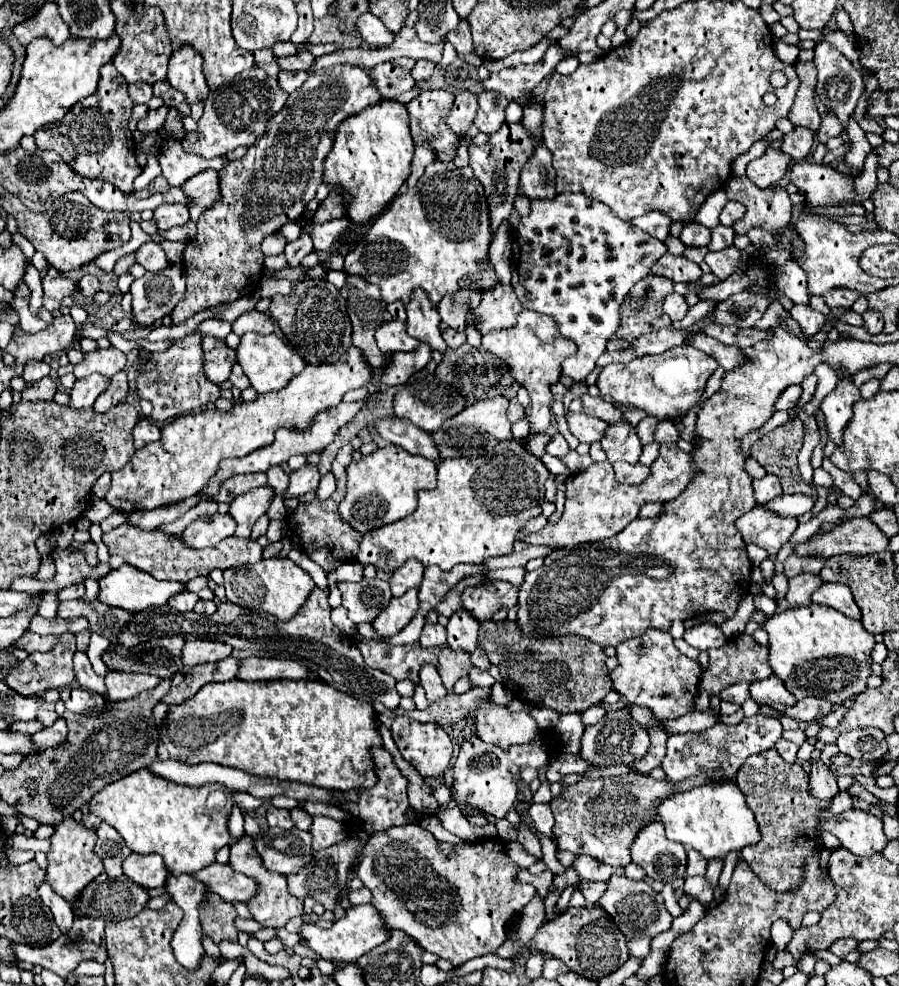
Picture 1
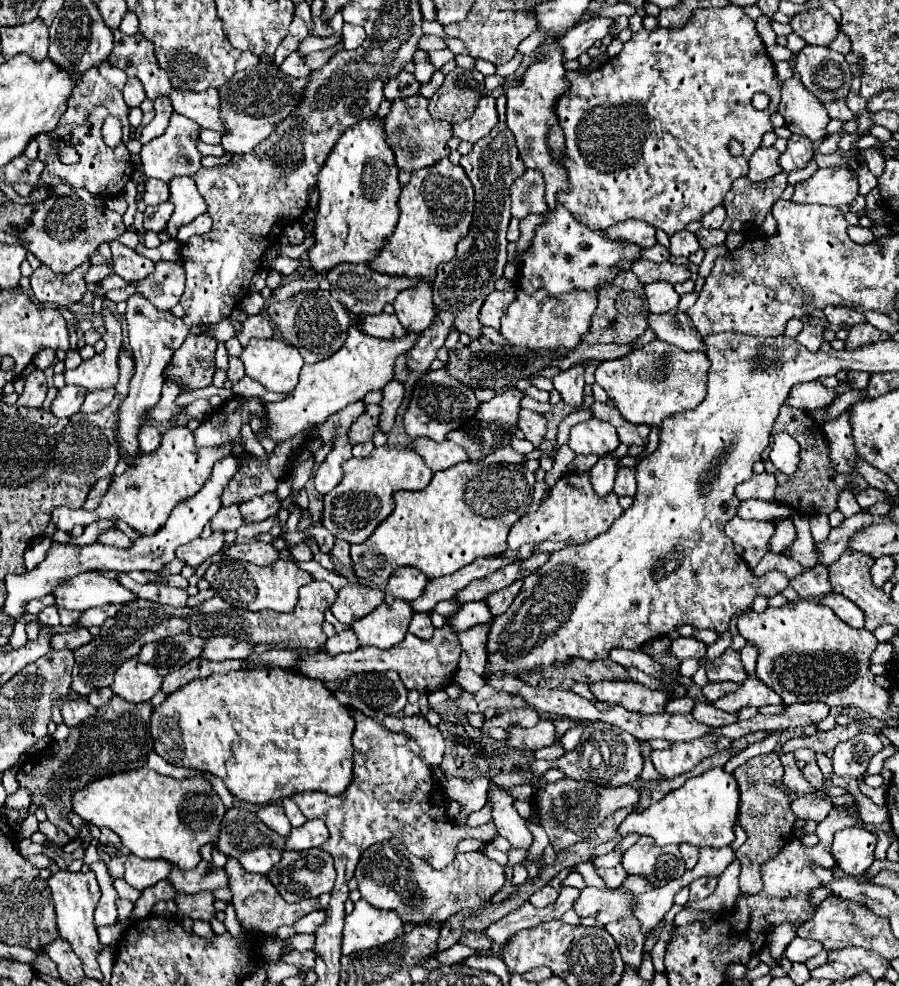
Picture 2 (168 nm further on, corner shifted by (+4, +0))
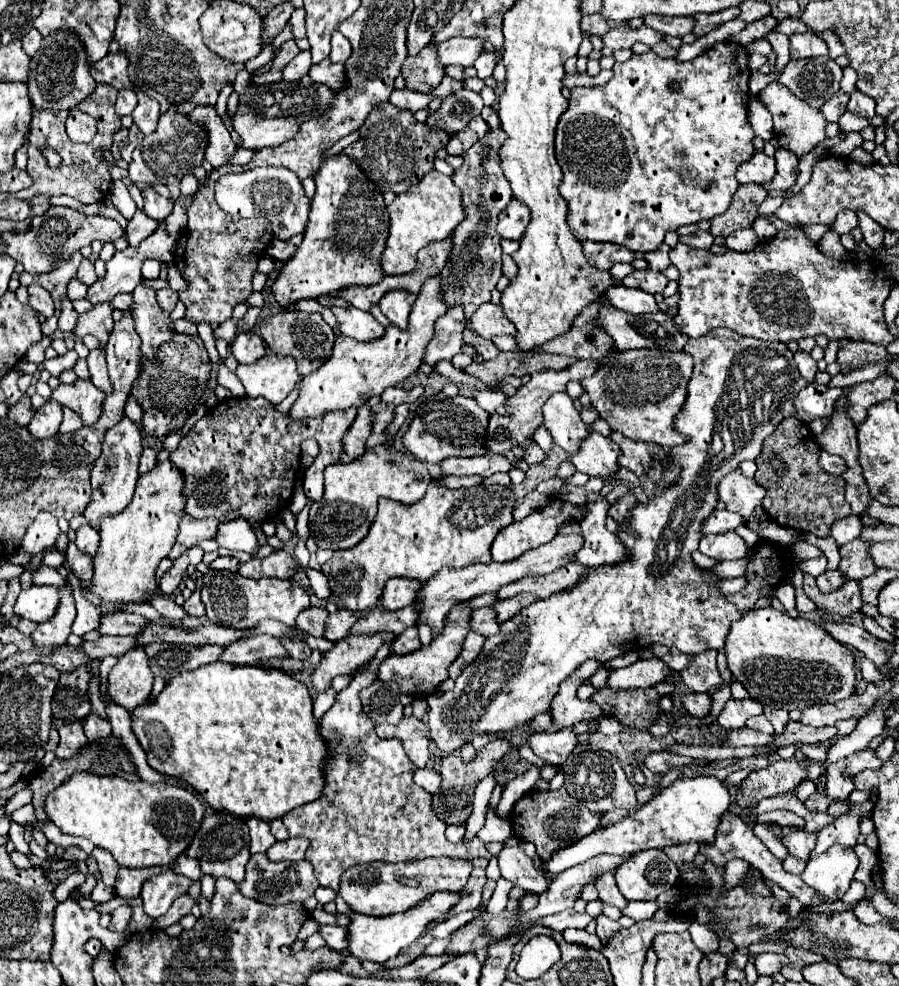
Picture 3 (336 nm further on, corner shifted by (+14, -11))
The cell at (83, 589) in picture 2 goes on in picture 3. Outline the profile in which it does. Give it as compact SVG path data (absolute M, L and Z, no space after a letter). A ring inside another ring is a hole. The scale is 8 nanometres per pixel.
M32 586L22 590L14 604L14 614L32 622L50 620L58 606L58 588L54 586Z

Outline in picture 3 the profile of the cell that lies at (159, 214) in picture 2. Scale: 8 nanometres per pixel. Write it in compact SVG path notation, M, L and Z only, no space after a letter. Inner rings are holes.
M136 210L134 218L128 222L126 226L126 238L130 246L138 246L142 240L146 240L150 234L154 234L154 230L160 226L158 220L146 216L142 210Z

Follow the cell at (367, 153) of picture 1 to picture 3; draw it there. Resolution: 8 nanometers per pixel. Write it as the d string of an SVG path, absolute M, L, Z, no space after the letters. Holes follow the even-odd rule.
M344 154L324 160L316 172L316 194L302 244L272 284L276 302L290 310L298 300L332 296L348 286L378 284L384 278L382 252L386 248L388 224L390 218L382 192L354 168L354 160Z

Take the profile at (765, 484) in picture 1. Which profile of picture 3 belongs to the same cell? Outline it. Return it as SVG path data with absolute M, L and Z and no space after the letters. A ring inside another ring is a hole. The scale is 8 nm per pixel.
M740 468L728 472L718 482L718 496L726 504L730 512L738 512L746 520L754 516L754 510L762 504L762 496L766 490L756 484L754 478L746 478Z

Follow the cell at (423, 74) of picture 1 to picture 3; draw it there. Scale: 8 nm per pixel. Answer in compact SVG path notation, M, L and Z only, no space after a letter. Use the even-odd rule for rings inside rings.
M430 42L420 50L416 56L408 56L406 62L402 64L402 76L406 80L408 90L420 90L428 92L430 88L436 88L442 78L446 76L444 64L438 64L438 54L436 54L436 42Z

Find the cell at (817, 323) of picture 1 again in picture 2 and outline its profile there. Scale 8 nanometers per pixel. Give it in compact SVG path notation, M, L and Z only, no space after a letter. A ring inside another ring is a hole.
M804 323L804 327L802 327L802 331L798 333L796 341L802 343L804 347L808 347L810 351L818 351L818 347L820 347L820 343L822 343L822 331L824 331L822 325Z

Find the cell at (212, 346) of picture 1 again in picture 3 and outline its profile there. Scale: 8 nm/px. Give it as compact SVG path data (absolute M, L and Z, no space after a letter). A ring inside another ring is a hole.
M174 332L172 340L164 342L158 348L158 356L144 364L144 370L138 374L130 388L130 396L134 396L144 410L144 432L156 438L164 438L168 434L178 432L184 426L184 422L194 414L196 406L202 402L210 376L212 362L200 336Z

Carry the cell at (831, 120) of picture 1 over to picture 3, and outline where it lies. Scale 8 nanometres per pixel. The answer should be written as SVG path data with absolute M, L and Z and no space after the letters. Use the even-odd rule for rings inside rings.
M836 92L830 100L826 100L826 104L820 108L822 110L822 114L824 114L824 118L828 120L828 122L838 122L838 118L844 114L844 110L846 110L846 104L848 104L848 100L850 100L850 96L846 94L846 92Z

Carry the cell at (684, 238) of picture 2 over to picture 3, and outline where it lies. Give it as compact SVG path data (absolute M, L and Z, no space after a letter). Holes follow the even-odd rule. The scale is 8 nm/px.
M666 244L658 246L654 252L646 252L644 260L648 262L648 268L650 268L650 270L658 270L658 272L664 272L664 270L670 266L670 260L668 260L668 252L670 252L670 246L666 246Z

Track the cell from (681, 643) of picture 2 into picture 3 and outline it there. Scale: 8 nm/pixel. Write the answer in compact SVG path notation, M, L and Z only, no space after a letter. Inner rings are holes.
M658 658L638 660L626 668L612 670L608 676L608 686L612 690L648 690L662 682L670 674L670 668Z

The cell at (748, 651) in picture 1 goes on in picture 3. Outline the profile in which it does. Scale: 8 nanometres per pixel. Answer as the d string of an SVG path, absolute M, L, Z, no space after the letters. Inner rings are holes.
M706 650L690 656L690 664L680 672L680 676L692 692L708 692L710 688L722 684L716 668L716 654L716 650Z

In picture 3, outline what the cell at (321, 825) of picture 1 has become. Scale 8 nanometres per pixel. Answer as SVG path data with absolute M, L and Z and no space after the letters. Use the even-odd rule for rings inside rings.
M288 838L288 840L278 840L276 844L272 844L266 850L266 856L272 862L280 862L280 860L298 862L298 860L304 860L306 848L308 848L306 838Z

